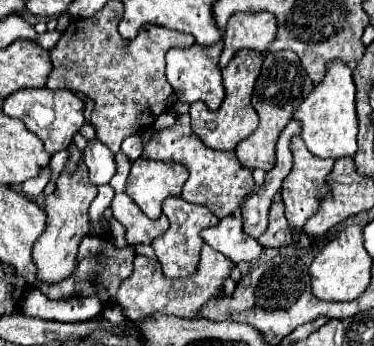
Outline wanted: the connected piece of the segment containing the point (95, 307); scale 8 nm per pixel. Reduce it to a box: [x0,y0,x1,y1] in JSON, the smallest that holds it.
[22,290,104,322]

